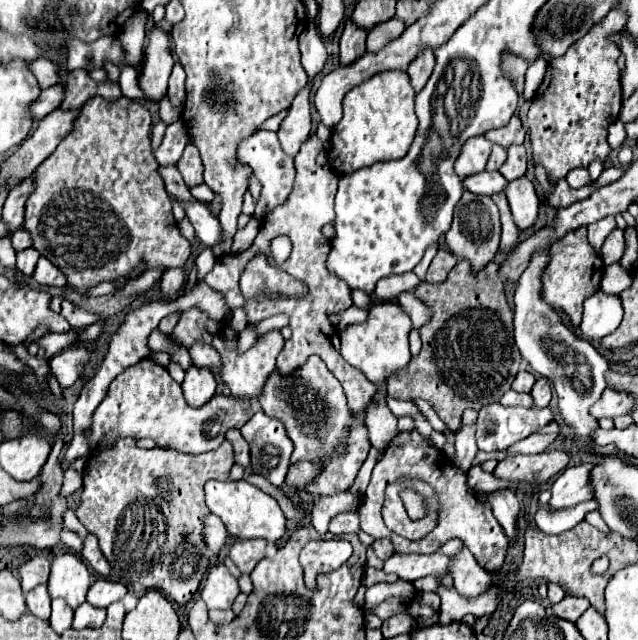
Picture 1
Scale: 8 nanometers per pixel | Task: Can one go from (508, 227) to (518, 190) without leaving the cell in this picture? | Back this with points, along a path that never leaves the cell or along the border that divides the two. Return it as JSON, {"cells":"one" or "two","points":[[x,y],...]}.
{"cells":"two","points":[[505,192],[510,205],[510,210],[514,222],[521,231]]}

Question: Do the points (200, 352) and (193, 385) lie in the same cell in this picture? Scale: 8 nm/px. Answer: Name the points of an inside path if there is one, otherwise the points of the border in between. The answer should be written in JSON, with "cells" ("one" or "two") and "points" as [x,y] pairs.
{"cells":"two","points":[[193,365],[209,368],[214,373],[215,379],[219,380]]}

